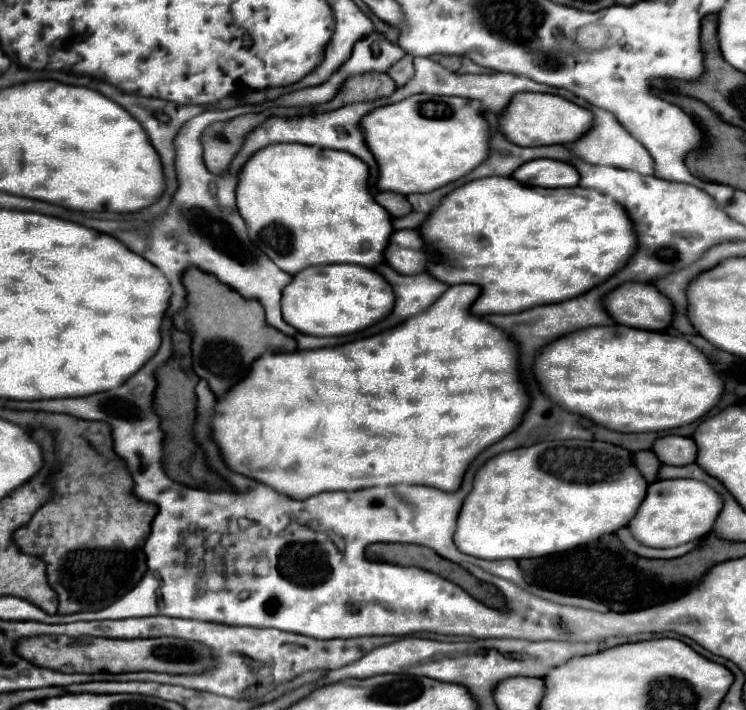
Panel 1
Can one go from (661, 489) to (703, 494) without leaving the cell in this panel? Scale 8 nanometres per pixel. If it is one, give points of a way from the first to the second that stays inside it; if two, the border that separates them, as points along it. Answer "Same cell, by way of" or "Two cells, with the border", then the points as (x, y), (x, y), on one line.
Same cell, by way of (699, 488)

